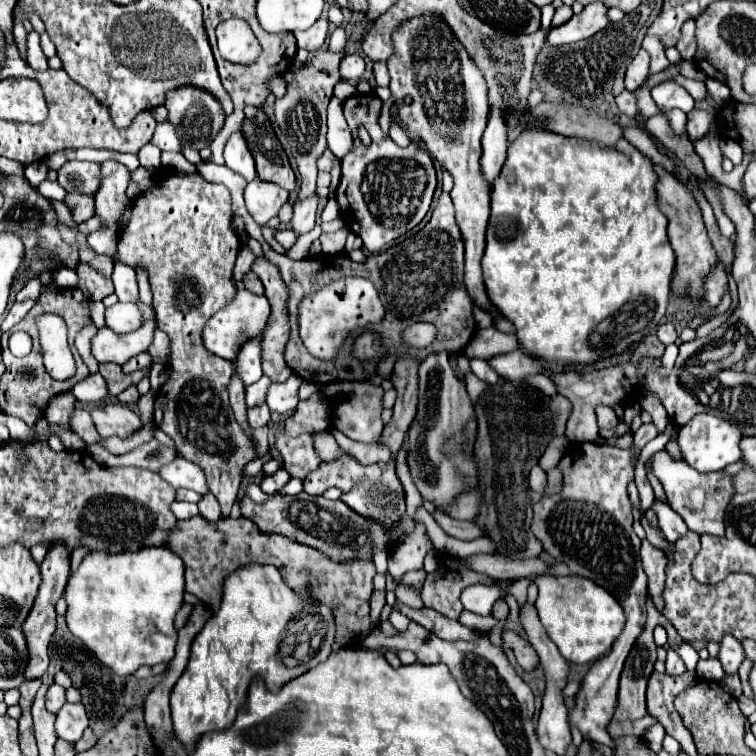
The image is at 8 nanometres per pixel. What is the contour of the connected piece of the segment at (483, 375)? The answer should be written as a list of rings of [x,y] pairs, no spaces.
[[[473,358],[470,360],[471,371],[481,380],[494,385],[500,381],[500,376],[489,367],[487,360]]]

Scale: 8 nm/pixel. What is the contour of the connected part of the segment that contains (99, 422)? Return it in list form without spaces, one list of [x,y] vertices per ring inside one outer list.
[[[107,403],[91,409],[93,423],[101,437],[129,437],[143,423],[135,411],[131,411],[123,403]]]

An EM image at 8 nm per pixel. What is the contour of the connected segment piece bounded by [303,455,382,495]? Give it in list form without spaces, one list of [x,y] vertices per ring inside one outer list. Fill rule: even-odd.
[[[343,455],[333,463],[321,463],[313,475],[305,477],[303,491],[307,495],[323,495],[325,489],[339,487],[343,493],[347,493],[347,489],[353,489],[353,485],[361,481],[378,481],[381,474],[382,470],[377,464],[364,466],[353,457]]]

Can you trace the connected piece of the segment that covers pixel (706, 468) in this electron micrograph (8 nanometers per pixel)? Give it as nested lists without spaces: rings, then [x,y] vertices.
[[[701,413],[679,429],[677,443],[681,449],[681,457],[687,465],[697,469],[699,473],[709,473],[709,471],[721,471],[729,463],[735,463],[741,459],[739,441],[741,441],[741,431],[735,425],[731,425],[719,417],[713,417],[709,413]]]

